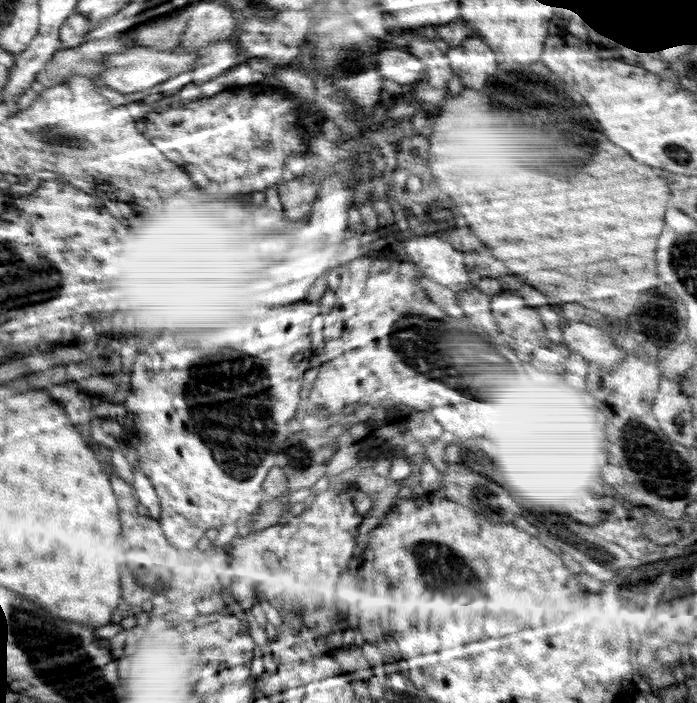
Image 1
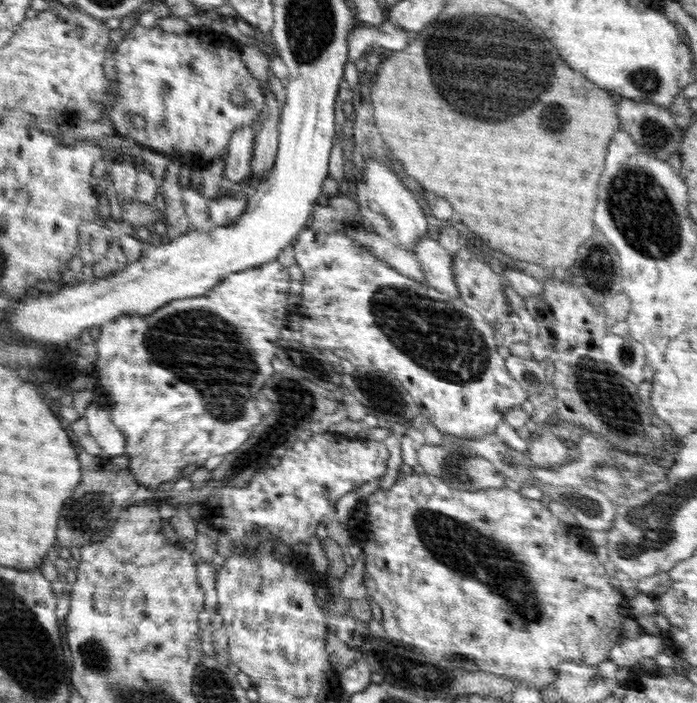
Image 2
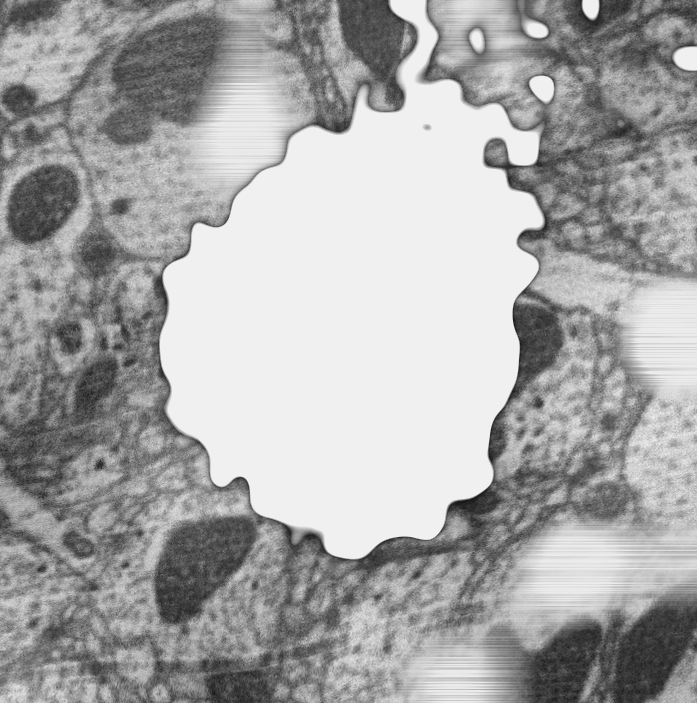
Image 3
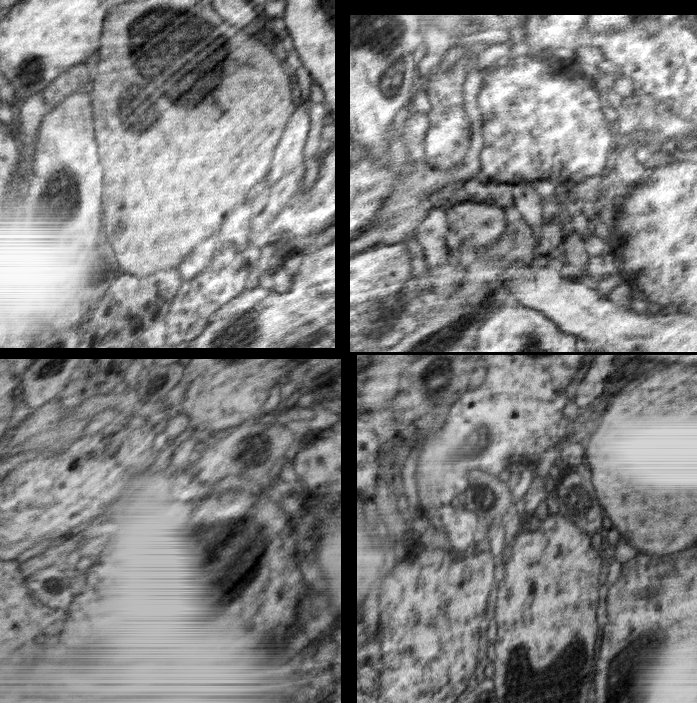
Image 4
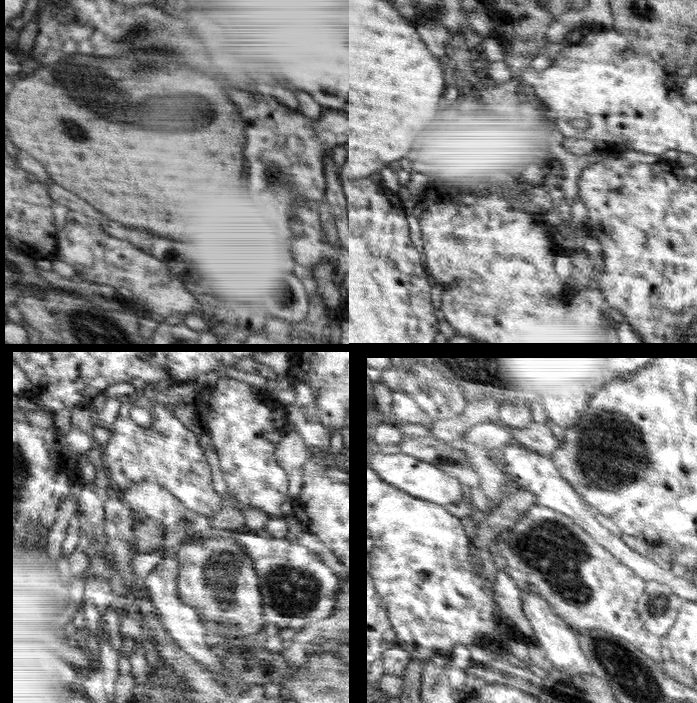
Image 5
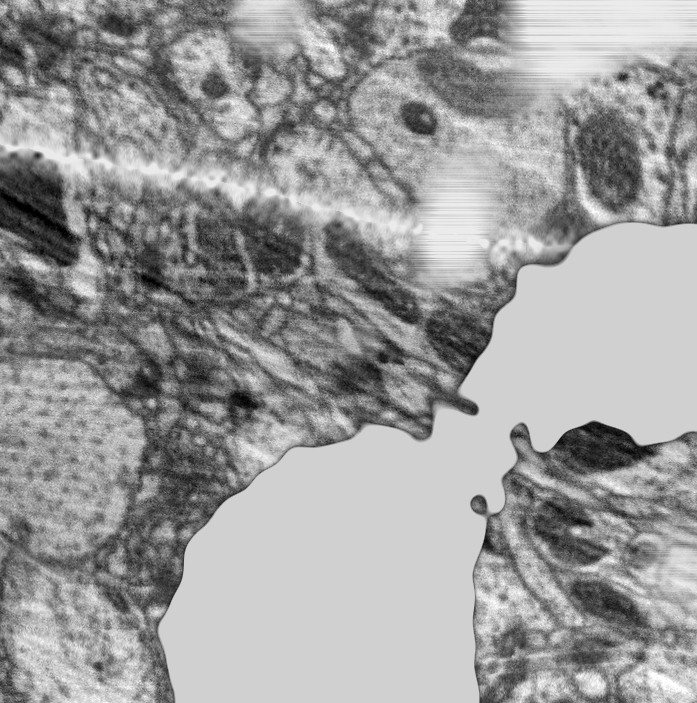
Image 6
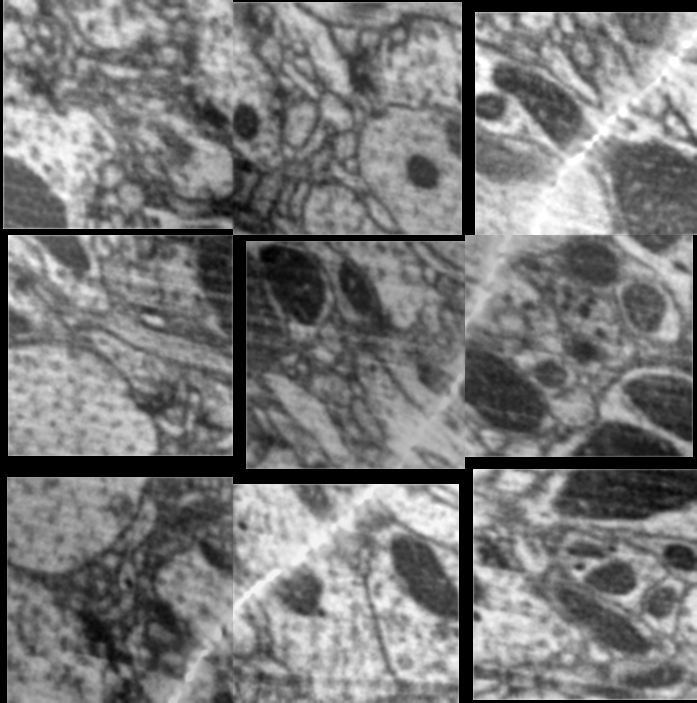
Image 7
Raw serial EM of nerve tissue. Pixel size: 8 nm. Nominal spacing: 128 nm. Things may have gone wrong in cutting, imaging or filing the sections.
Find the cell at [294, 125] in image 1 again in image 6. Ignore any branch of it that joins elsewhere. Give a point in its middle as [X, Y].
[133, 109]

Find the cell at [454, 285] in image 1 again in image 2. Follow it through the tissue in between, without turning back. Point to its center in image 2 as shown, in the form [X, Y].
[389, 209]

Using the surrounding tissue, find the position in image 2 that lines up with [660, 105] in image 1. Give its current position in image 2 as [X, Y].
[619, 25]

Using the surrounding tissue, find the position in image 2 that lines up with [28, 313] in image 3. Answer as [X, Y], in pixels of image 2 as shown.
[668, 325]

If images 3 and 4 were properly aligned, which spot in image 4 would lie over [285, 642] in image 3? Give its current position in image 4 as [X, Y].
[328, 656]

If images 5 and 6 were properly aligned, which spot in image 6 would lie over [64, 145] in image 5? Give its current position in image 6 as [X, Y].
[412, 137]

